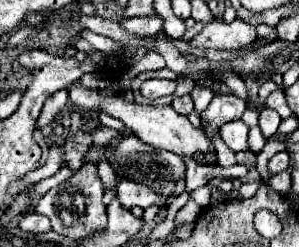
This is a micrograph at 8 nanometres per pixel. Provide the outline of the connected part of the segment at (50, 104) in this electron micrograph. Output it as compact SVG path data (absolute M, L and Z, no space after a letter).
M65 89L53 93L53 95L45 101L45 105L43 105L43 111L41 111L41 117L39 117L37 129L45 127L45 125L51 125L51 123L55 121L57 113L63 111L63 107L67 105L67 101L69 101L69 97L67 97L67 91L65 91Z

